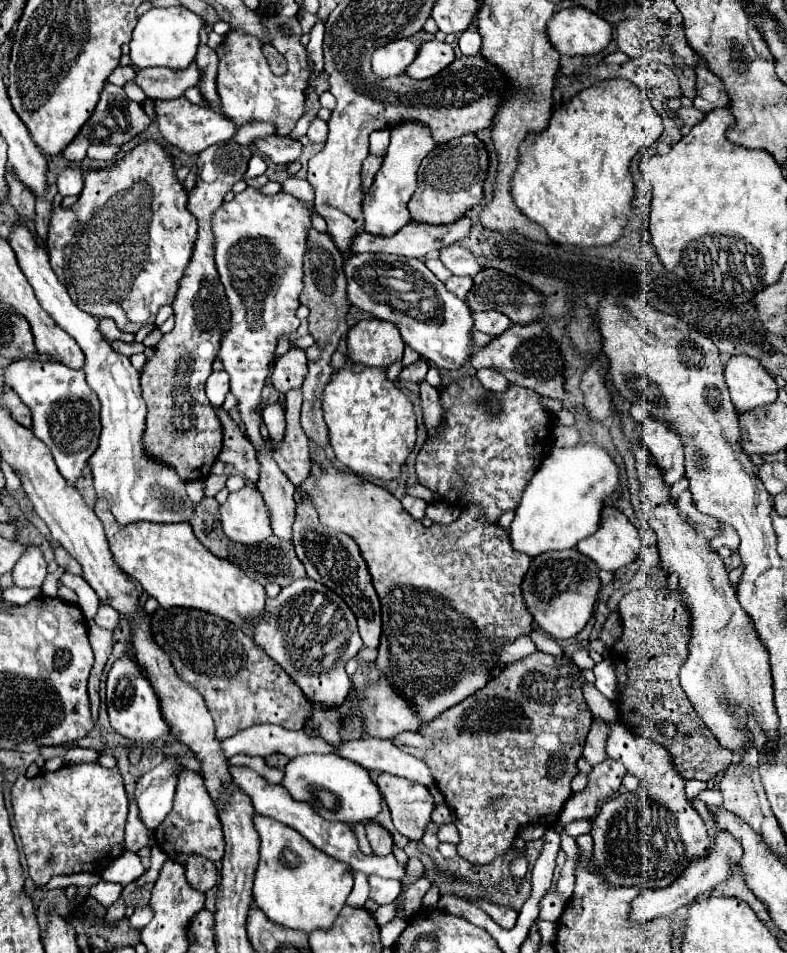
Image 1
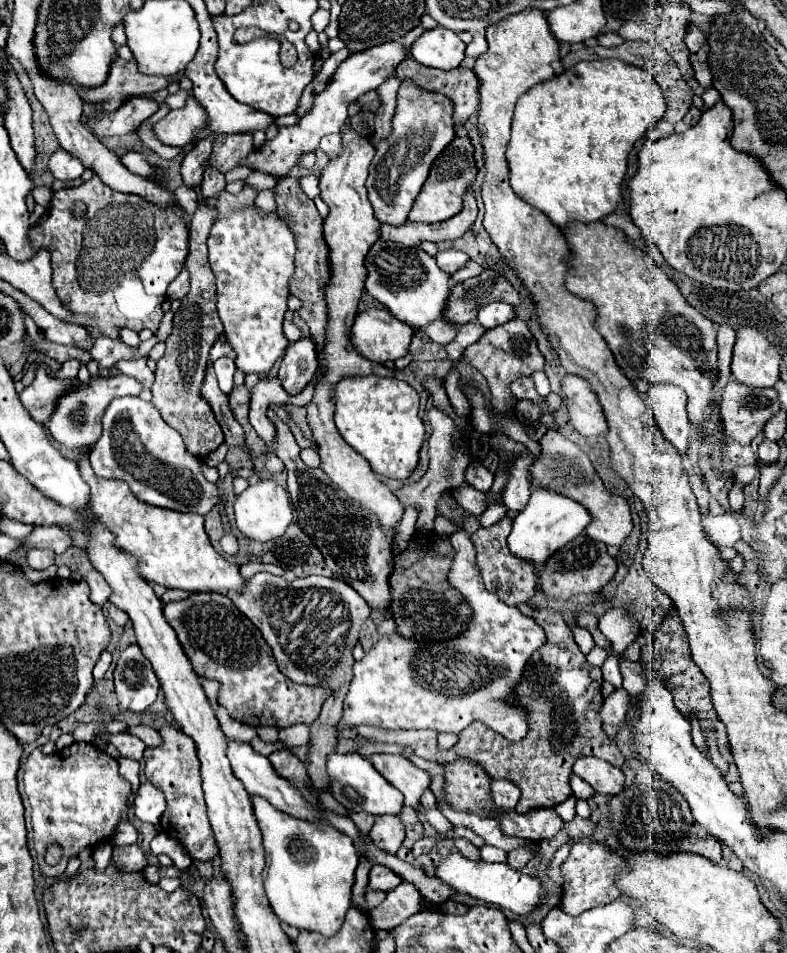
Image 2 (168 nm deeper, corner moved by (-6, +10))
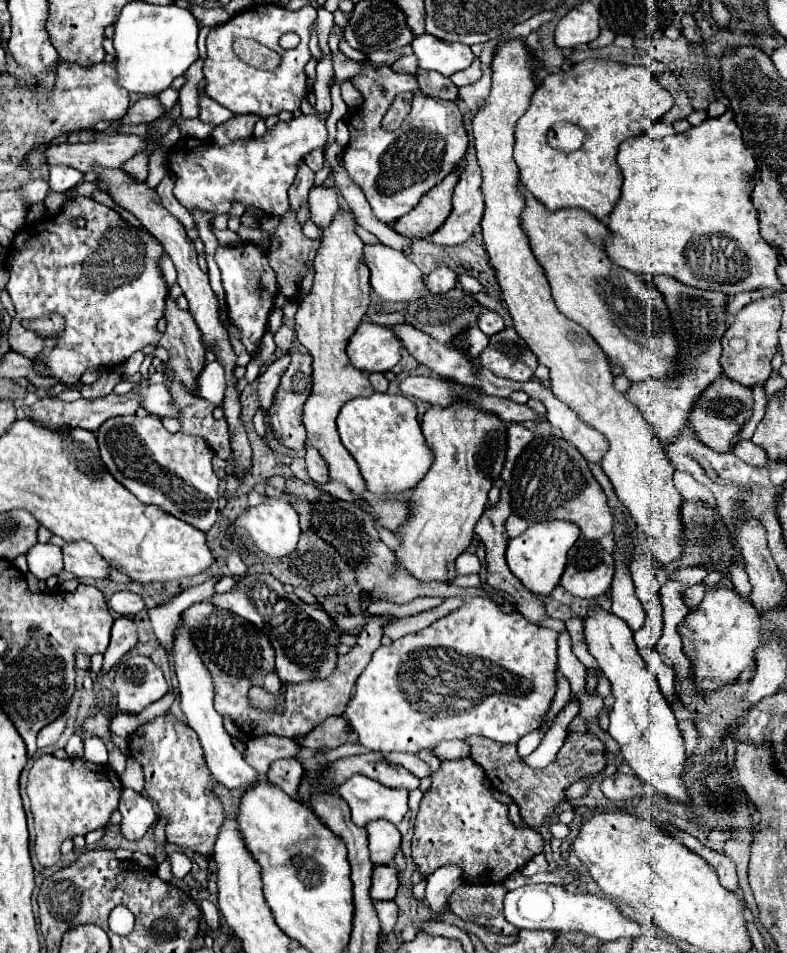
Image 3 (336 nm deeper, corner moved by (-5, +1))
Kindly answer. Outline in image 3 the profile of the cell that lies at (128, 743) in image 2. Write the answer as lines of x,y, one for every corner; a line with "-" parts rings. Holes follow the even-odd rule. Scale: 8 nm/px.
127,758
127,770
125,770
125,788
143,792
143,768
135,758

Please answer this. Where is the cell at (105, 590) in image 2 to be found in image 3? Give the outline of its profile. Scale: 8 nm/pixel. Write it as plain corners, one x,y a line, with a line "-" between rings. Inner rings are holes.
115,592
111,598
109,598
109,606
121,614
121,616
135,616
139,610
145,608
143,600
139,594
133,594
133,592

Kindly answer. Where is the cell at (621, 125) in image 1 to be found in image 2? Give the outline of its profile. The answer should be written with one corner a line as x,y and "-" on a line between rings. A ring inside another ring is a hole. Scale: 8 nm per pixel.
620,59
580,61
542,83
544,85
528,89
514,109
512,137
506,151
512,187
520,197
546,213
558,227
564,227
570,219
582,223
602,221
616,211
620,201
622,181
628,169
628,153
666,111
662,89
648,69
628,65

